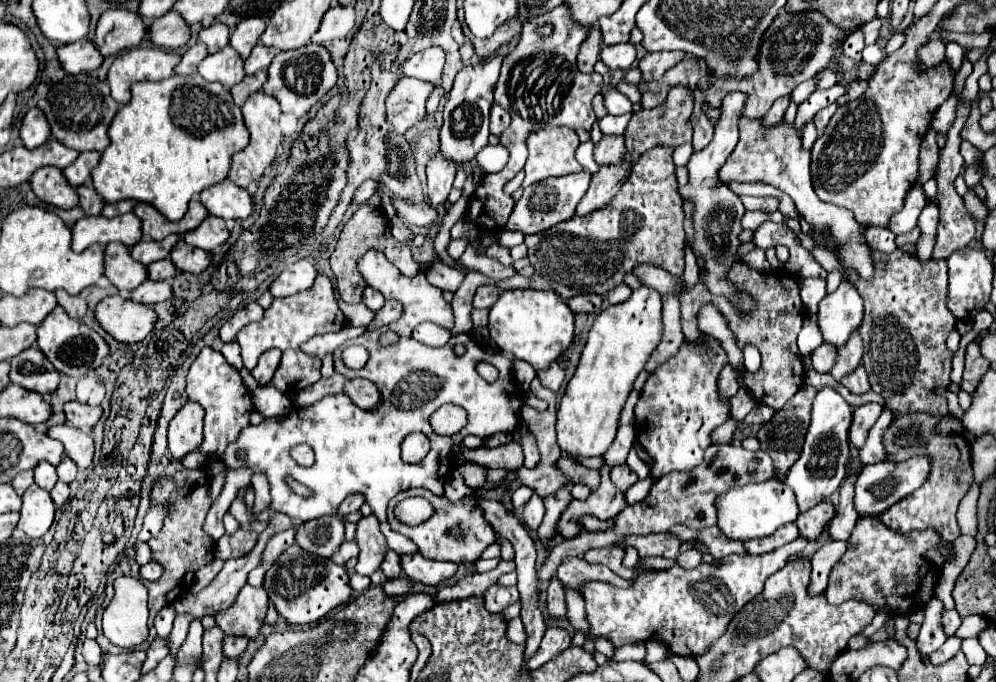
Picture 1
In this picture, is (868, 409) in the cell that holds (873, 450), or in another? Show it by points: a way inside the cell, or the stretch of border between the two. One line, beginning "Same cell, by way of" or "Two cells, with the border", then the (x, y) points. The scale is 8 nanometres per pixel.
Two cells, with the border (857, 451), (867, 443), (869, 432), (872, 430), (875, 422), (881, 417), (881, 412), (884, 409)

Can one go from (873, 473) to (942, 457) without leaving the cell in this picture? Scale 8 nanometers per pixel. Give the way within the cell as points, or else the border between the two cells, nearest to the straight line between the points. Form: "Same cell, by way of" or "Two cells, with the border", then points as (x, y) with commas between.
Two cells, with the border (879, 518), (893, 504), (910, 496), (915, 490), (923, 486), (927, 482), (932, 468), (931, 457), (927, 455), (918, 455), (900, 462), (888, 461)

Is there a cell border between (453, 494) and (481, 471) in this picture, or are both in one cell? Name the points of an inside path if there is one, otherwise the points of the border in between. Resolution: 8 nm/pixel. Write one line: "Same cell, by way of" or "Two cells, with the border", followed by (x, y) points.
Two cells, with the border (457, 467), (460, 470), (461, 476), (464, 478), (465, 484), (467, 484), (469, 488), (473, 489)

